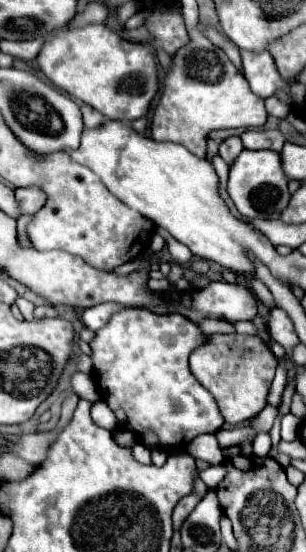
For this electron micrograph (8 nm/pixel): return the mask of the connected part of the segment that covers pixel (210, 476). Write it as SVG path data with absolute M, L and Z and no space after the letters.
M219 464L219 466L209 466L207 470L199 472L199 478L205 482L205 486L207 486L209 490L213 490L213 488L217 486L217 482L223 480L223 476L225 476L225 470L223 470L221 464Z

